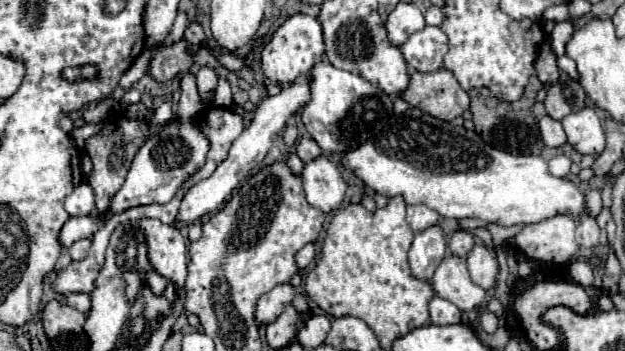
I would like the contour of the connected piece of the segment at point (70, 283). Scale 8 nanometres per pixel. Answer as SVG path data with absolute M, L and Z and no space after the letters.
M95 243L95 249L93 253L89 253L89 257L85 257L83 261L73 261L69 267L65 267L63 271L59 271L57 279L53 281L53 291L55 293L61 293L61 295L67 295L67 293L91 293L93 291L93 281L103 265L103 257L105 253L101 249L97 249L97 243Z

